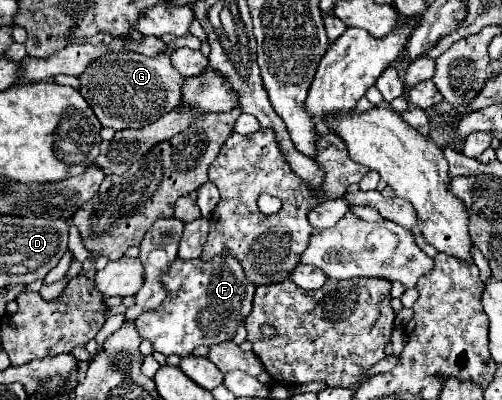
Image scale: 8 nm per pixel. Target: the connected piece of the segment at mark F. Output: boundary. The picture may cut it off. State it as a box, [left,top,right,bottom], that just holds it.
[135,256,255,356]

